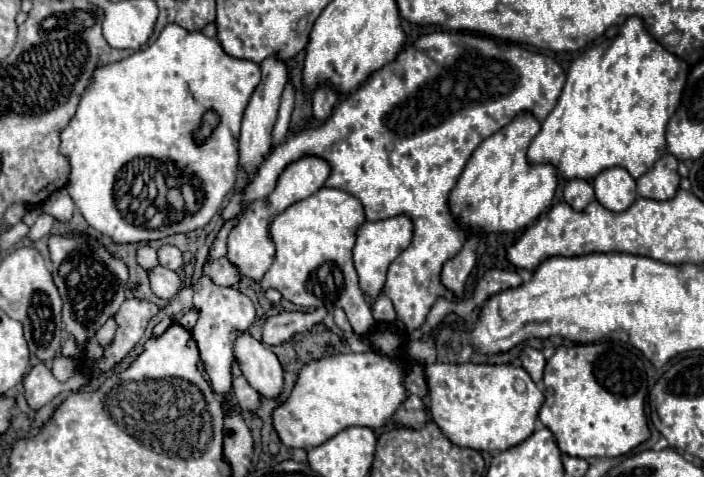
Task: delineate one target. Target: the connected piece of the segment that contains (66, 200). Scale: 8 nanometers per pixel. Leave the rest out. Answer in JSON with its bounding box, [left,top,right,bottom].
[42,188,74,222]

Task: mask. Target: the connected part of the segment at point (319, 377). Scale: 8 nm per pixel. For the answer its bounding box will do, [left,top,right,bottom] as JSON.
[274,352,408,448]

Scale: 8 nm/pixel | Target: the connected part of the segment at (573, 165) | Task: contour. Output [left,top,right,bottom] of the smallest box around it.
[528,18,688,180]

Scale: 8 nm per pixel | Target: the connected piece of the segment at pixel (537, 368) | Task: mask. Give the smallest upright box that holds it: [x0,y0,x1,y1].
[520,348,546,384]

